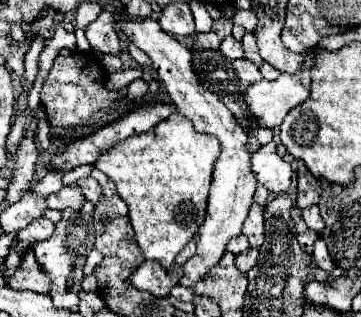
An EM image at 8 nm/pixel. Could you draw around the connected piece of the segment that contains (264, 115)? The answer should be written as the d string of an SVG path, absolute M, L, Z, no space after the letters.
M314 50L308 52L302 68L294 76L280 74L278 80L260 80L246 90L246 102L258 124L276 128L284 116L310 98L310 72L314 68Z

